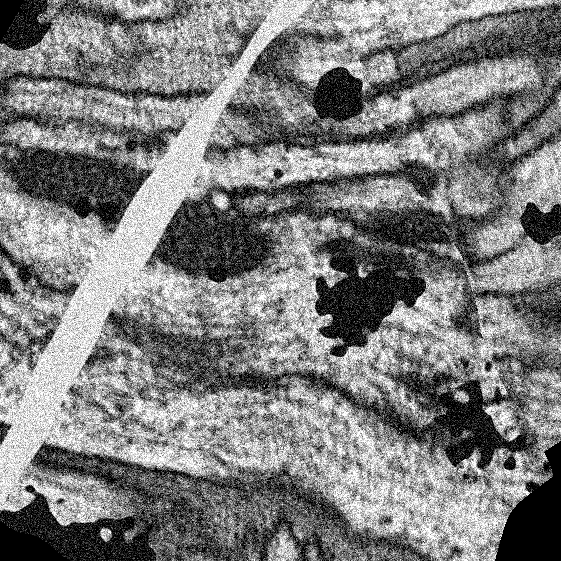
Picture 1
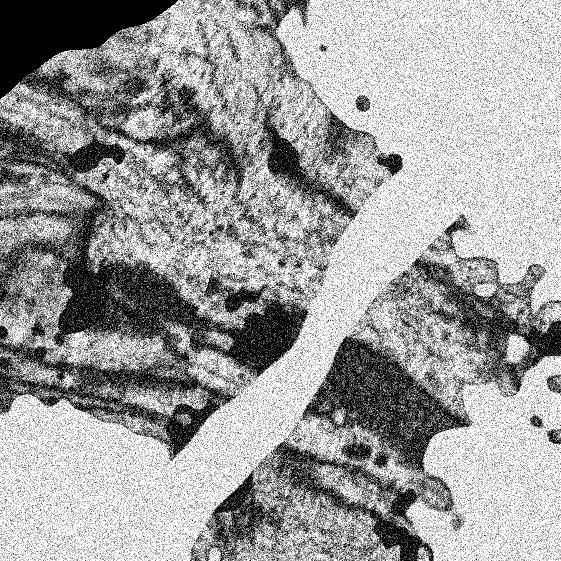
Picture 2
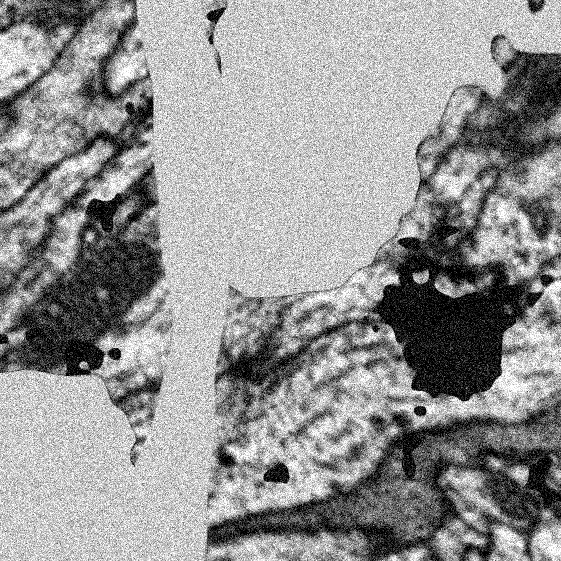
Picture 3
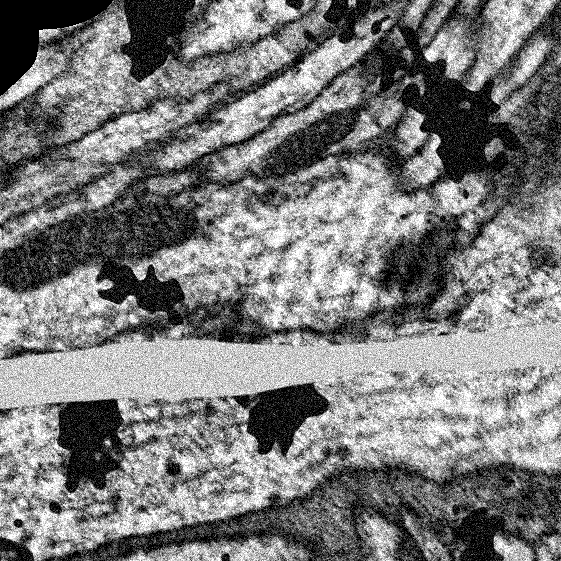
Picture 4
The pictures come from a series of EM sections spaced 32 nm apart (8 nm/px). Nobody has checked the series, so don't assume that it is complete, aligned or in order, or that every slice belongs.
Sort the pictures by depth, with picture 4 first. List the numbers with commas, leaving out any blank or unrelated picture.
4, 3, 1, 2

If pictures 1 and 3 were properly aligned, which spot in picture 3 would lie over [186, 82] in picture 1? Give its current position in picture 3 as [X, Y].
[37, 170]

